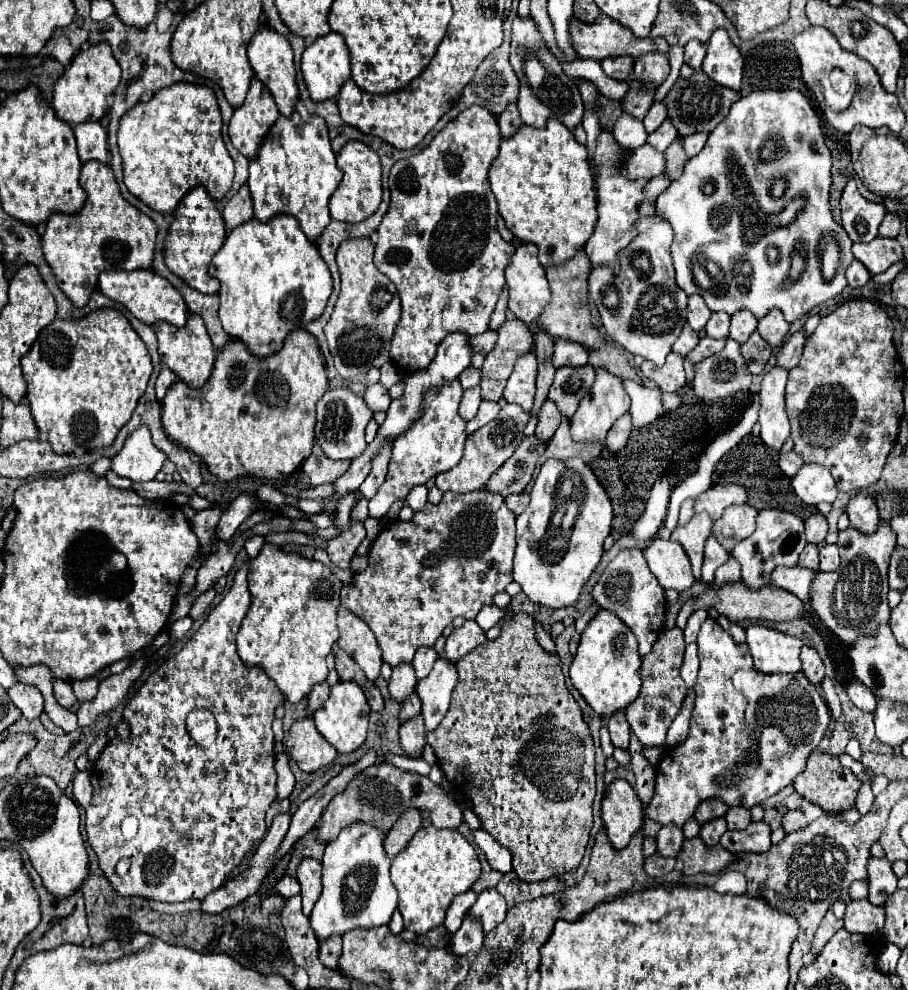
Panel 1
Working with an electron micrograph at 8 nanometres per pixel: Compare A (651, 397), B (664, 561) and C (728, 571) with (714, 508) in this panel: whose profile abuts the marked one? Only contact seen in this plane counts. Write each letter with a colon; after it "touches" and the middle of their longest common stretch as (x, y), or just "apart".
A: apart
B: apart
C: apart

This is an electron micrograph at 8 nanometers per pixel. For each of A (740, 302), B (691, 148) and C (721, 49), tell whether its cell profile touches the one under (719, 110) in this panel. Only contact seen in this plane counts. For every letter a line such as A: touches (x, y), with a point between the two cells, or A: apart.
A: touches (725, 115)
B: touches (693, 134)
C: touches (718, 82)

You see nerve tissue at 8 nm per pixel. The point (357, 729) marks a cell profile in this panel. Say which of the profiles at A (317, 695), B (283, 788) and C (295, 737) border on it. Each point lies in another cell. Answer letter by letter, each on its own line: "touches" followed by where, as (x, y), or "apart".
A: touches (324, 702)
B: apart
C: touches (323, 736)

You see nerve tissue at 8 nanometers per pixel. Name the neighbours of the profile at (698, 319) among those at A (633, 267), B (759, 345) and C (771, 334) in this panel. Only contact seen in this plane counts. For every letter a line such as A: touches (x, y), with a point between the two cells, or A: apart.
A: touches (686, 310)
B: apart
C: apart

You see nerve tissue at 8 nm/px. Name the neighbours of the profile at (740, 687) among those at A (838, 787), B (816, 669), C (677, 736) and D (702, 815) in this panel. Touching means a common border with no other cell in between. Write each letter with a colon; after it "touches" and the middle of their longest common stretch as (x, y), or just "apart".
A: touches (805, 766)
B: touches (809, 679)
C: touches (688, 722)
D: touches (709, 799)

